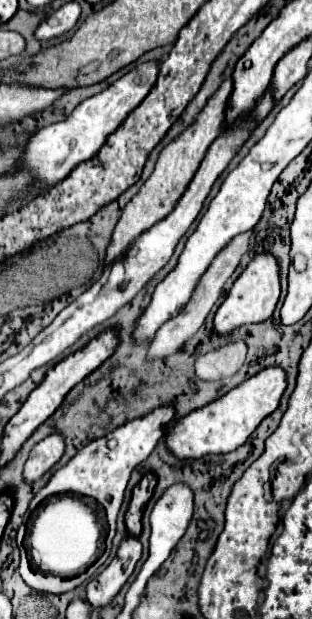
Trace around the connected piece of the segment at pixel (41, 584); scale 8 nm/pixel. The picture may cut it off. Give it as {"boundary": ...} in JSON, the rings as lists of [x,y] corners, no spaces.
{"boundary":[[[26,555],[20,561],[20,575],[22,579],[36,591],[50,591],[50,593],[64,593],[64,591],[72,591],[76,589],[82,581],[88,579],[88,573],[82,573],[78,577],[72,579],[56,579],[56,575],[44,575],[44,573],[36,573],[32,569],[32,565],[28,563]]]}

